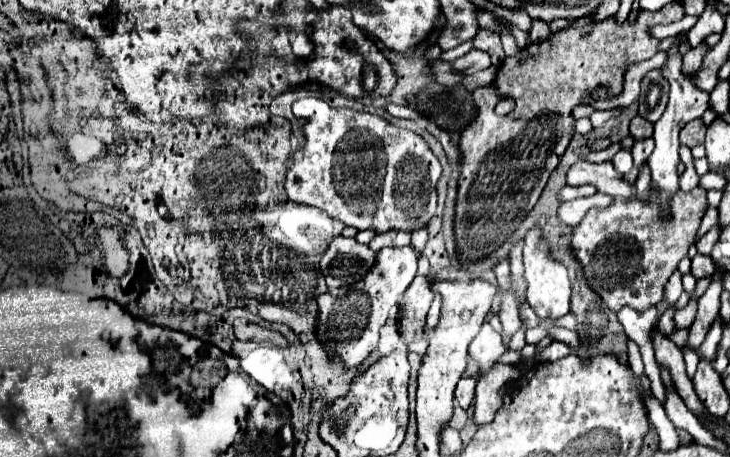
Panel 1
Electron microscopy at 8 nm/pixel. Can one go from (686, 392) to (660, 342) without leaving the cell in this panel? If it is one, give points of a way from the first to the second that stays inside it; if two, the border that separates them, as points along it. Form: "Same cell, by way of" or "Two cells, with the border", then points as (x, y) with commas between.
Same cell, by way of (675, 367)

